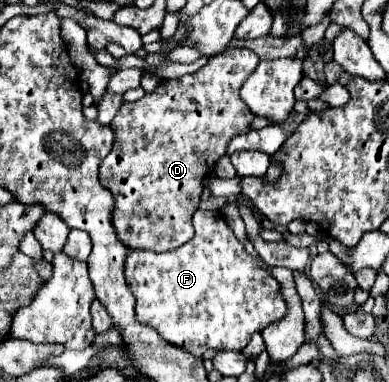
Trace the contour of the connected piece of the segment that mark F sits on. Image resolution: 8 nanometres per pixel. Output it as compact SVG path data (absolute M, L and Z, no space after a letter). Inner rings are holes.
M198 209L192 221L196 235L182 247L166 253L132 249L126 257L126 281L136 297L136 321L156 329L164 341L192 353L194 357L202 357L206 349L242 351L254 331L262 331L288 313L282 285L254 263L252 255L236 239L222 215Z

